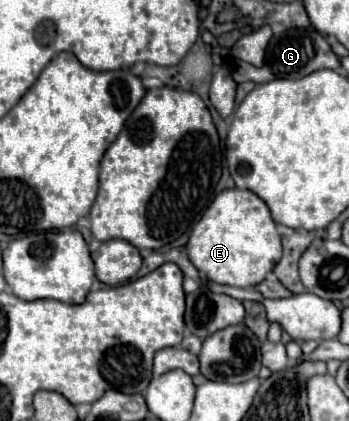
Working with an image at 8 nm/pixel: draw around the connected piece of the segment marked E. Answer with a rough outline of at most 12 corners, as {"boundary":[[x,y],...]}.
{"boundary":[[222,190],[186,244],[212,282],[260,284],[282,258],[266,202]]}

